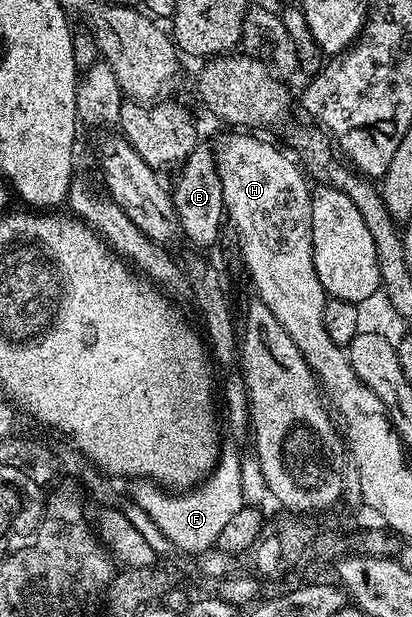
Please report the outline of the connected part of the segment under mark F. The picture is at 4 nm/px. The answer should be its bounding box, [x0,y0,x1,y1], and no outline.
[126,453,246,556]

